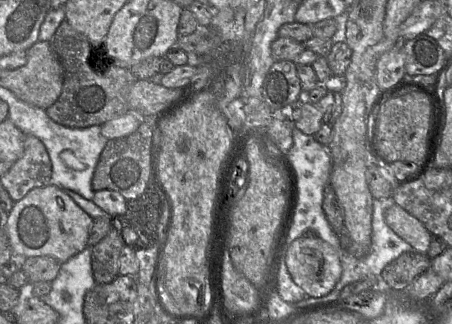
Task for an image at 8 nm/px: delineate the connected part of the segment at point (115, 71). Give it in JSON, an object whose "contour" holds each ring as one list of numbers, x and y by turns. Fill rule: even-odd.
{"contour":[[65,20,58,26,49,43,58,56,63,67,63,86,58,99,45,109,49,118,54,122,70,128,85,128,103,123,128,111,127,95,131,85,138,80,129,68,113,64,97,65,96,54,92,55,91,45,87,38,75,31]]}

